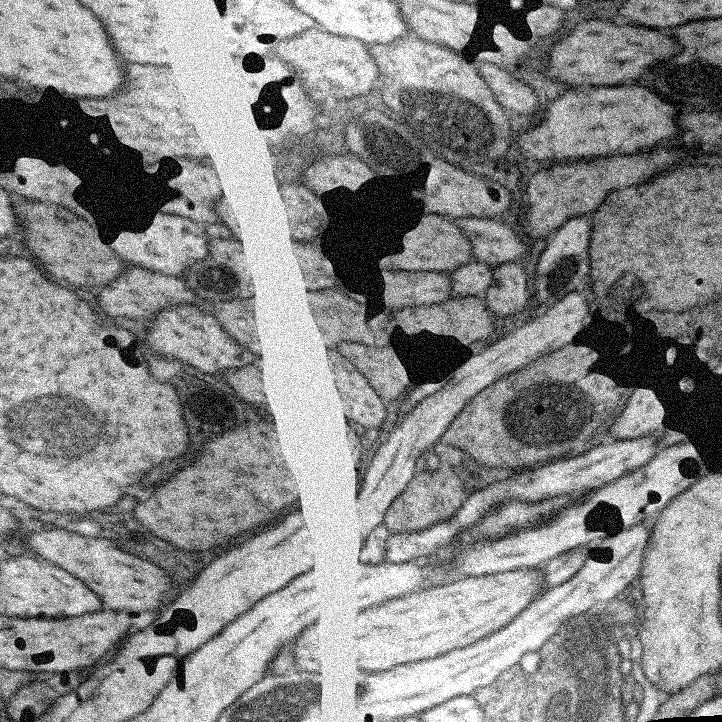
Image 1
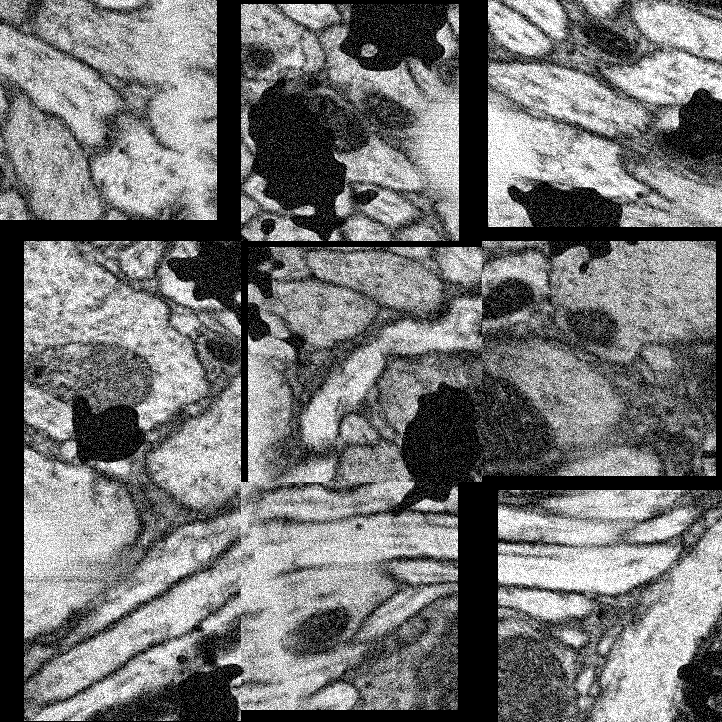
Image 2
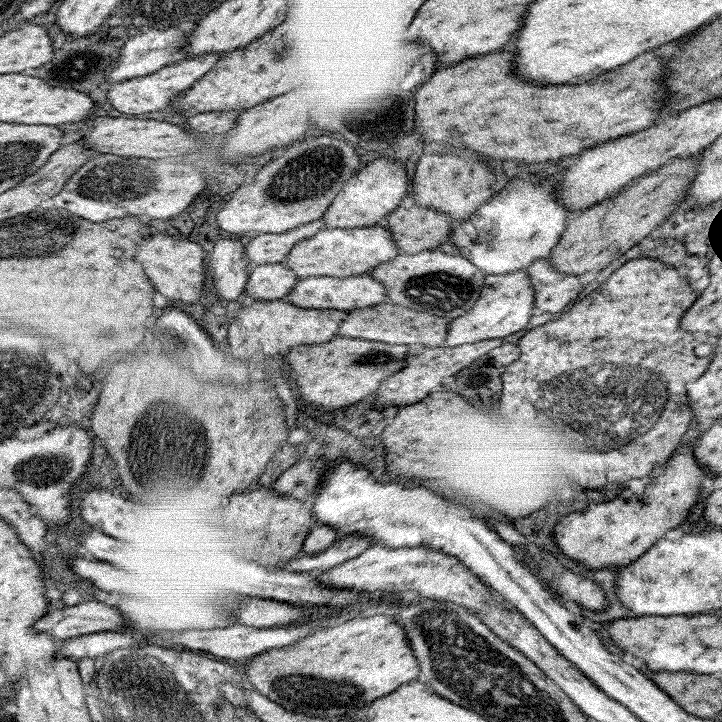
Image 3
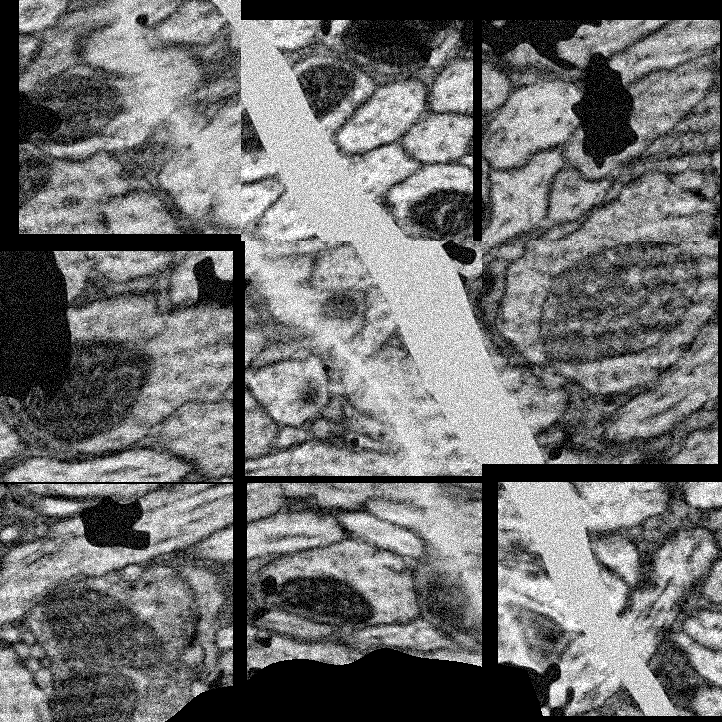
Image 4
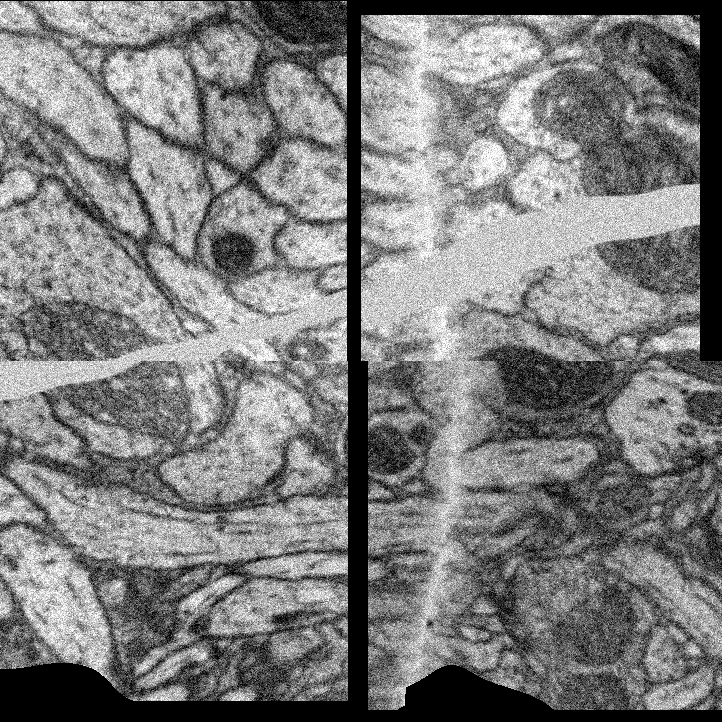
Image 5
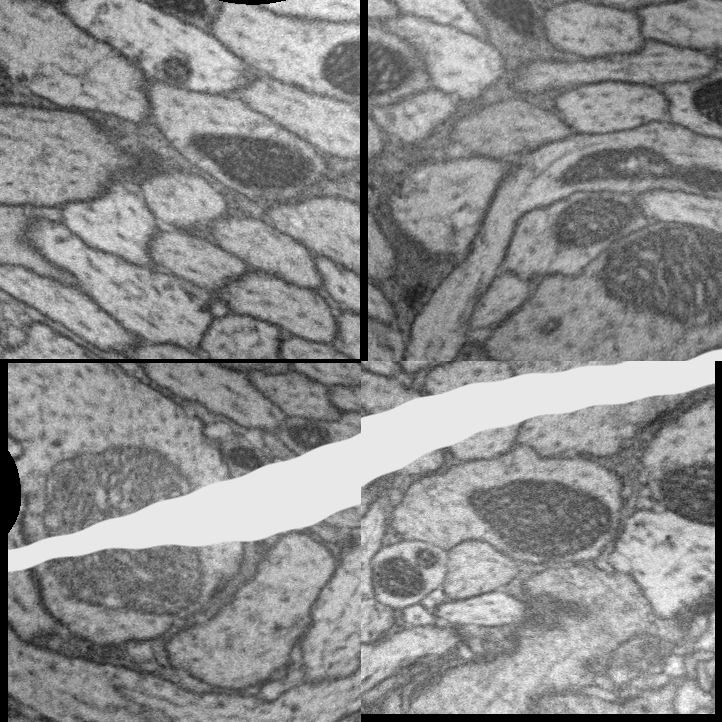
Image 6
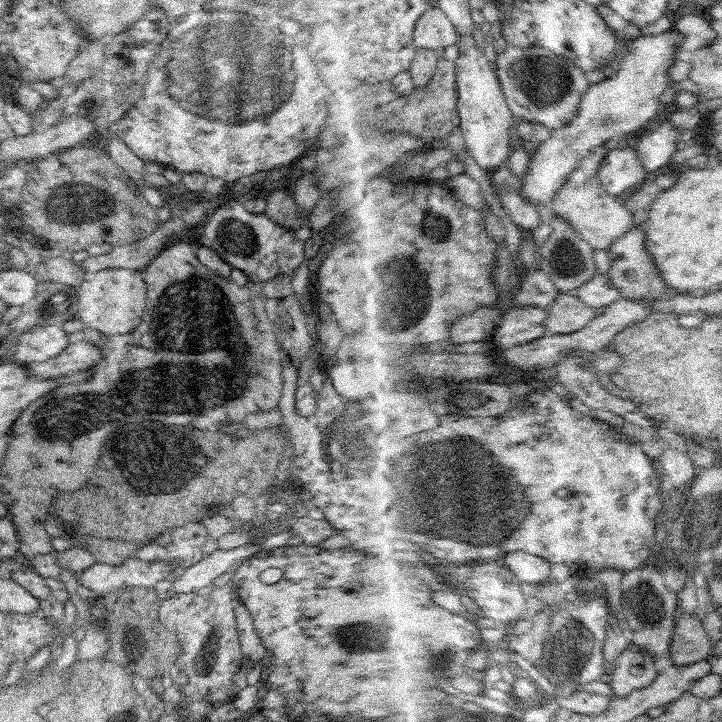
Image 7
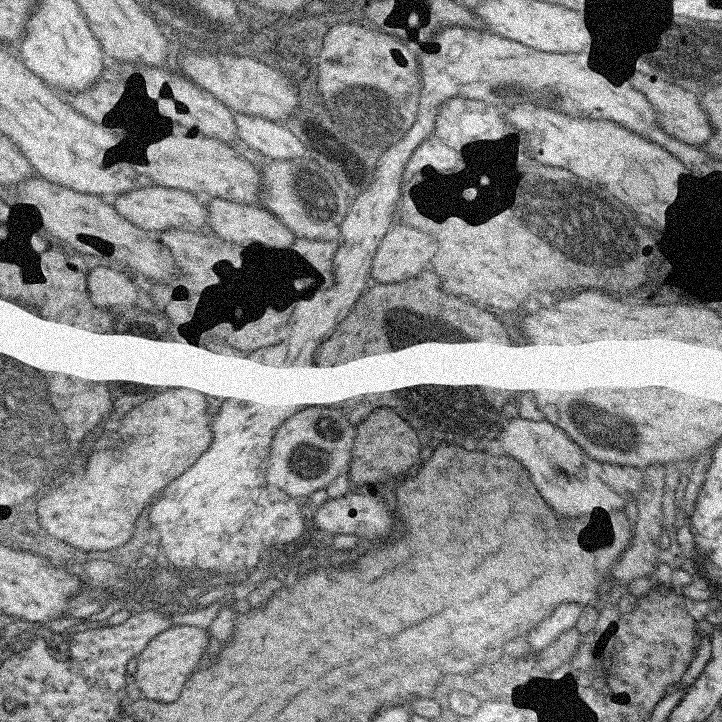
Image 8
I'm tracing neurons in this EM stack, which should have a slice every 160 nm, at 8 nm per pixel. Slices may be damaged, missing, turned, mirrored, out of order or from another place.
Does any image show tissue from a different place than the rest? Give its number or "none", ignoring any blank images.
7

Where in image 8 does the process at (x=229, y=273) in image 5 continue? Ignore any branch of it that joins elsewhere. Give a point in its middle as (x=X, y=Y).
(x=154, y=209)

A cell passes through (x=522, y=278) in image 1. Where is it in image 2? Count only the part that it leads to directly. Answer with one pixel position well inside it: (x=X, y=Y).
(x=463, y=259)

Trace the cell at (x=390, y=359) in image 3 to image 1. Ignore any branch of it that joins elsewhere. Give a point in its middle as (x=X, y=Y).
(x=391, y=372)

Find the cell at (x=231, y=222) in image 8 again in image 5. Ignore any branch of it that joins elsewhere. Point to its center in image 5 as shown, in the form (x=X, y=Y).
(x=336, y=244)

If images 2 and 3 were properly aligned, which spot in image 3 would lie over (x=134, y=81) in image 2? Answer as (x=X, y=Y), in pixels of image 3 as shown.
(x=495, y=175)

